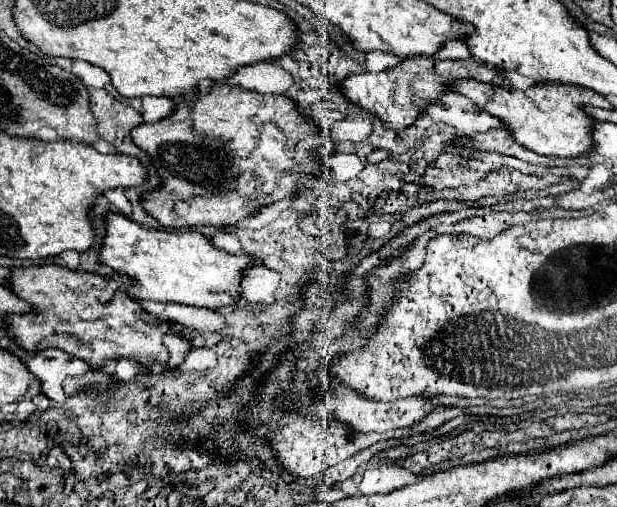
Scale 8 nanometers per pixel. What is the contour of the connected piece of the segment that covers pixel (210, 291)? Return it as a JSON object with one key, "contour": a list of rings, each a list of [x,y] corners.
{"contour":[[[121,213],[105,215],[105,239],[99,249],[99,263],[127,275],[133,285],[127,289],[133,299],[175,301],[193,307],[231,307],[239,301],[241,271],[255,261],[247,255],[231,255],[211,245],[199,231],[157,231],[145,229]]]}

